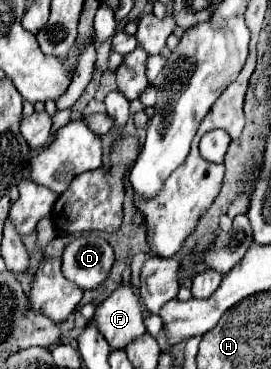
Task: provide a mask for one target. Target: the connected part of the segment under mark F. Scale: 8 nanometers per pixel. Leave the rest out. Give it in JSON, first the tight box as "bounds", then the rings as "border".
{"bounds":[95,275,145,349],"border":[[[131,275],[123,277],[123,283],[97,305],[95,321],[113,349],[125,349],[127,343],[145,333],[141,305],[131,289]]]}

